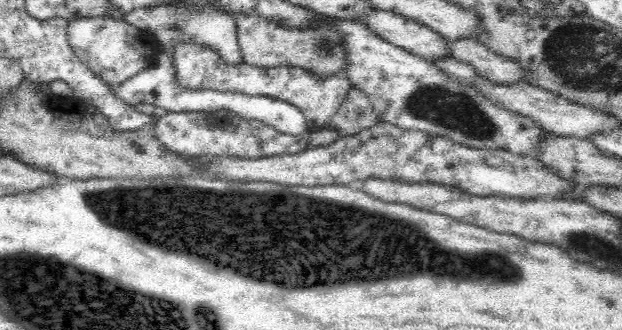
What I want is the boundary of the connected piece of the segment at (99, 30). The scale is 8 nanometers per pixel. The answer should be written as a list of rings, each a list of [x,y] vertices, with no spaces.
[[[113,17],[68,20],[67,37],[75,55],[86,68],[101,76],[110,86],[121,85],[153,65],[157,58],[155,40],[149,33],[129,22],[119,22]]]

